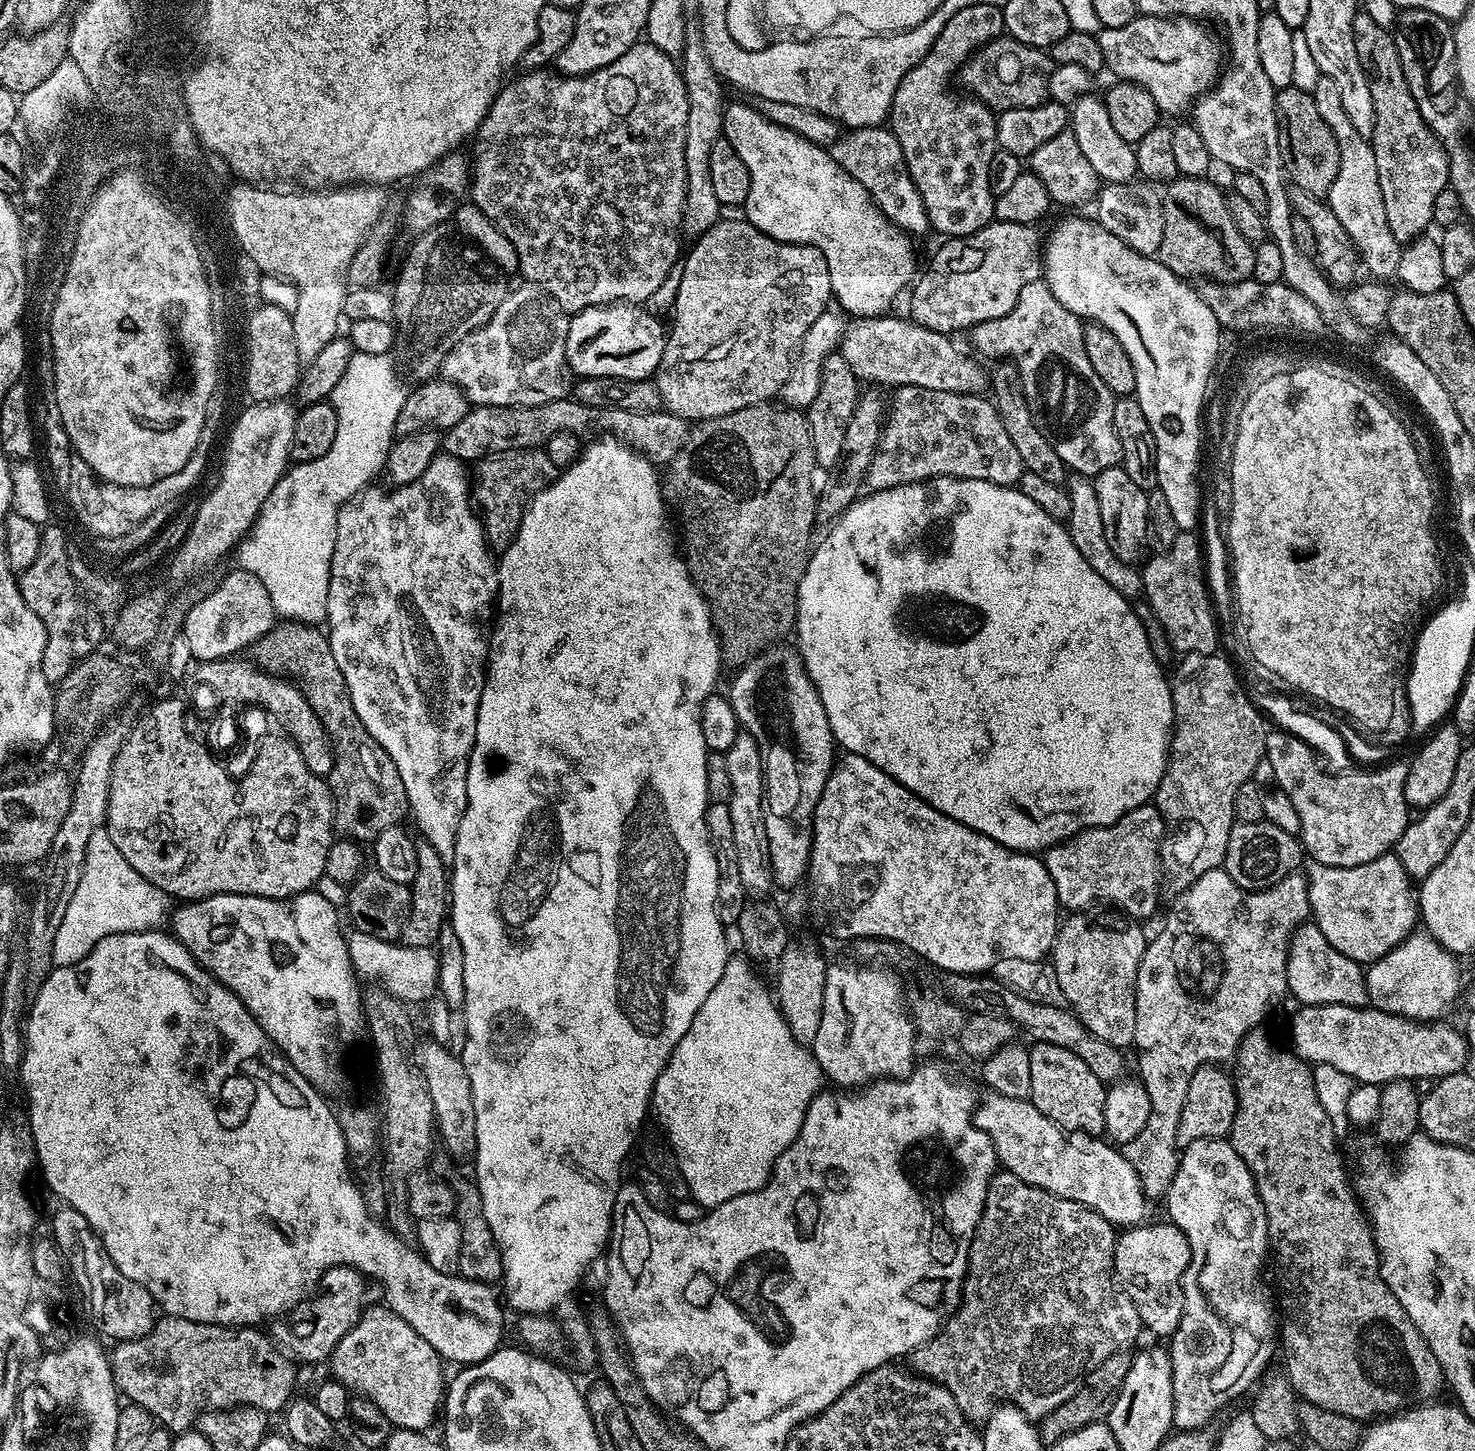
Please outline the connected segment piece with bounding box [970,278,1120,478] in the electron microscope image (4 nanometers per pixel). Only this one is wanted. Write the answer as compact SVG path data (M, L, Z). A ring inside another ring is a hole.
M1041 278L1030 282L1030 286L1022 289L1022 294L1018 294L1018 302L1014 306L1014 310L1010 310L1010 314L1002 314L1002 318L990 318L990 322L982 322L975 325L971 329L972 344L981 352L979 355L984 356L1000 356L996 358L1007 358L1015 363L1020 370L1022 378L1022 386L1024 387L1024 397L1027 398L1028 404L1032 407L1032 417L1038 426L1038 430L1042 430L1042 434L1050 442L1050 446L1054 446L1054 450L1058 453L1058 458L1062 458L1065 469L1072 468L1084 478L1094 478L1102 470L1114 468L1120 464L1120 443L1118 442L1118 434L1114 430L1114 402L1116 397L1110 390L1106 390L1106 385L1098 379L1098 374L1094 374L1093 368L1090 366L1090 358L1086 358L1086 346L1082 346L1082 330L1084 324L1080 317L1076 316L1070 310L1066 310L1066 306L1062 306L1062 302L1058 302L1058 298L1054 298L1054 294L1050 290L1047 279Z

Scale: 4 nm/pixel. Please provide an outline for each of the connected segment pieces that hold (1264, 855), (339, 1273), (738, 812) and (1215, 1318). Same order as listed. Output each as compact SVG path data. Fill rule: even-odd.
M1267 820L1258 822L1233 823L1230 830L1230 842L1226 842L1226 858L1222 865L1230 874L1232 881L1248 892L1257 892L1263 888L1282 882L1294 871L1302 857L1302 844L1295 835L1280 830L1278 826L1269 824Z
M339 1264L322 1274L316 1283L315 1295L287 1313L288 1325L284 1328L284 1340L288 1343L287 1351L297 1361L316 1364L319 1360L327 1361L331 1357L338 1342L342 1342L344 1335L360 1321L360 1313L366 1304L364 1283L365 1277L357 1268Z
M742 734L734 738L734 746L724 753L726 770L730 773L730 798L727 805L730 810L730 822L734 825L734 850L738 858L738 874L745 893L752 898L764 898L768 891L773 891L772 867L770 866L770 842L766 838L764 821L764 759L756 740L750 735Z
M1221 1138L1218 1140L1199 1140L1190 1142L1180 1152L1180 1165L1170 1182L1166 1193L1168 1200L1167 1219L1186 1234L1190 1242L1190 1262L1184 1272L1184 1309L1182 1318L1178 1322L1176 1331L1170 1337L1170 1353L1172 1381L1174 1382L1174 1414L1172 1424L1177 1431L1188 1431L1198 1429L1210 1424L1212 1415L1220 1408L1224 1407L1230 1400L1246 1391L1261 1374L1266 1362L1272 1355L1278 1352L1278 1312L1274 1307L1274 1296L1268 1293L1268 1288L1264 1285L1264 1280L1260 1275L1264 1272L1264 1255L1267 1257L1270 1252L1268 1243L1268 1219L1266 1210L1260 1201L1260 1195L1256 1189L1256 1183L1252 1177L1252 1171L1238 1158L1238 1150L1234 1150L1231 1139Z

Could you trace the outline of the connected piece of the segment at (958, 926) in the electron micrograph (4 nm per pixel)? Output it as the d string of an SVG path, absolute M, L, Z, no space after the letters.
M844 754L841 757L828 776L826 786L818 798L816 812L812 815L812 904L816 907L817 918L824 923L824 928L830 935L837 936L840 940L856 940L859 936L880 936L881 941L902 942L902 946L910 946L910 950L917 952L933 969L944 974L984 974L991 969L997 957L1043 960L1051 953L1058 927L1058 901L1054 890L1054 878L1050 878L1048 867L1039 855L1011 852L1006 846L986 838L986 834L962 826L962 822L934 810L934 806L930 806L922 798L903 788L898 781L878 770L878 766L874 766L866 758L851 754Z

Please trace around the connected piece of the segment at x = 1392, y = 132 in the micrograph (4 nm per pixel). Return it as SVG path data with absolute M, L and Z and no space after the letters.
M1357 11L1354 22L1354 50L1358 50L1358 62L1366 74L1370 86L1370 98L1374 98L1376 125L1370 143L1378 162L1378 182L1382 186L1382 202L1386 202L1386 222L1390 222L1390 234L1401 246L1411 245L1417 237L1423 237L1432 224L1434 202L1448 183L1448 159L1446 150L1438 138L1424 124L1410 94L1410 86L1402 74L1395 35L1389 29L1378 26L1370 14Z

